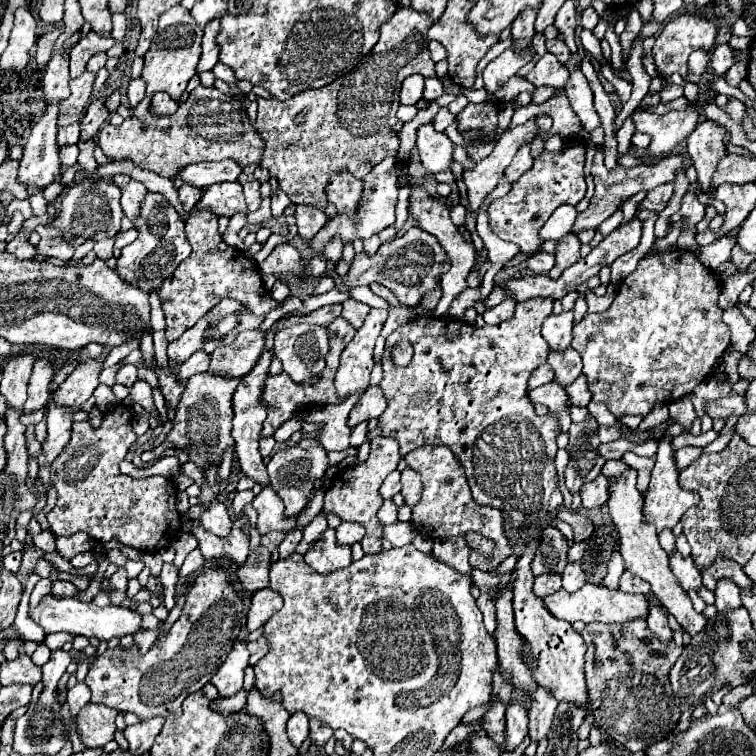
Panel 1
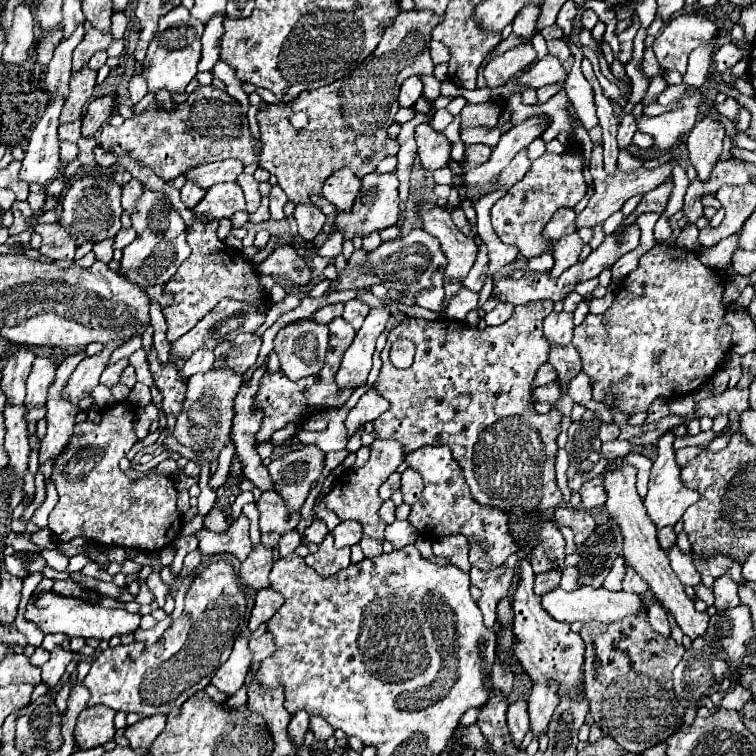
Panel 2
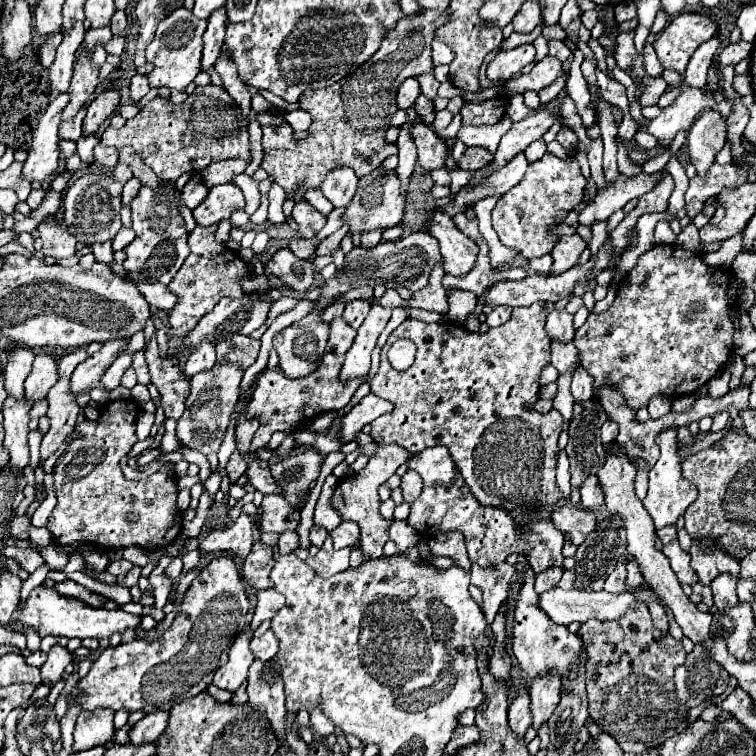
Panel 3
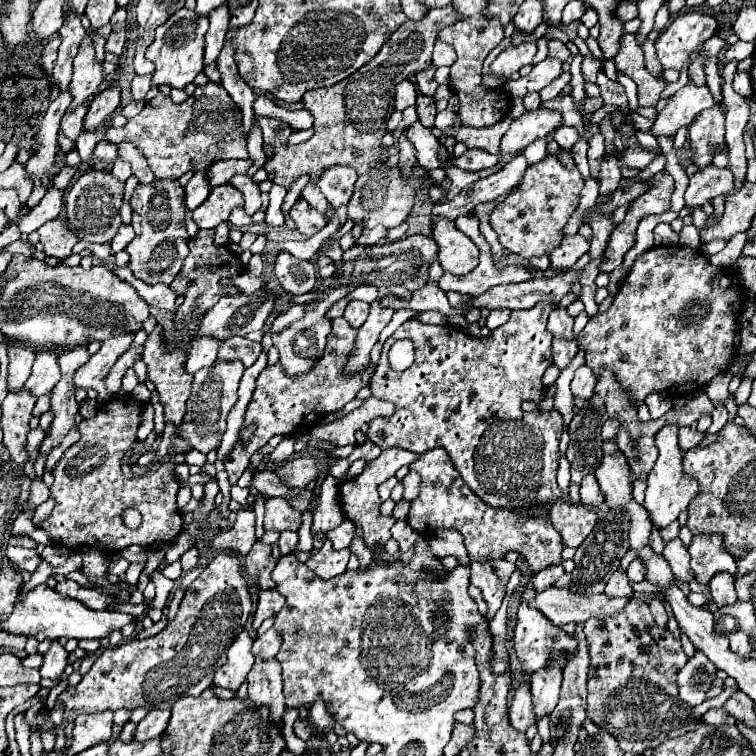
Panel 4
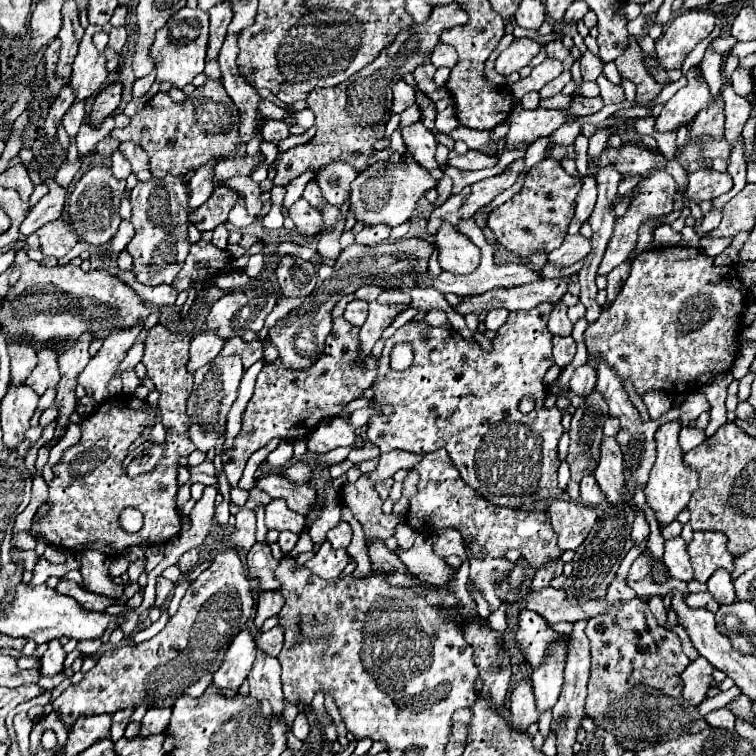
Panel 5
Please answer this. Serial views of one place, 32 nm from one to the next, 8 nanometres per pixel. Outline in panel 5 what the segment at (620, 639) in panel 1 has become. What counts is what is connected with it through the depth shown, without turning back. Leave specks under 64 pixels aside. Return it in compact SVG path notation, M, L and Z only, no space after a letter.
M634 598L630 602L624 602L620 608L614 608L606 614L598 614L588 620L586 632L590 640L590 652L592 652L586 714L596 722L596 726L612 732L626 750L636 752L636 748L652 746L684 734L698 734L704 728L710 728L704 716L698 714L698 706L694 702L686 704L682 696L680 674L686 670L690 660L682 652L678 636L656 622L646 602Z

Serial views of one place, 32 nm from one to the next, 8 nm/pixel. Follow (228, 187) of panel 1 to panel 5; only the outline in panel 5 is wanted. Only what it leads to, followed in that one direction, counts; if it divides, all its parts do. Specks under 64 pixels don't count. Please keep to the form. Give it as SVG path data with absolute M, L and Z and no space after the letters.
M216 186L214 194L208 198L208 202L202 204L200 208L192 210L190 224L194 224L200 232L214 230L218 224L226 222L228 212L234 208L236 202L238 202L238 194L232 188Z

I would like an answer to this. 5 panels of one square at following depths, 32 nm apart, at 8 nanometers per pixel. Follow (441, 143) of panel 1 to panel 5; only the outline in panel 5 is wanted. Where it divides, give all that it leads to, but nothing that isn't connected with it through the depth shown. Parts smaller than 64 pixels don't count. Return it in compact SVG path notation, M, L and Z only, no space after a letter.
M416 122L412 126L402 128L402 138L404 138L408 152L416 158L416 162L420 166L424 166L426 170L438 168L438 162L434 158L438 142L436 142L434 134L428 128L424 128L422 122Z

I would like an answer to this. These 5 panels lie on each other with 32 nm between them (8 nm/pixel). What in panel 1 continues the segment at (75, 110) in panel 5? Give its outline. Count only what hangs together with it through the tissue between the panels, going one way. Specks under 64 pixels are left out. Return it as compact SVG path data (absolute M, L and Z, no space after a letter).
M74 122L70 126L64 126L64 128L58 128L58 144L64 146L64 144L76 144L80 138L80 124Z

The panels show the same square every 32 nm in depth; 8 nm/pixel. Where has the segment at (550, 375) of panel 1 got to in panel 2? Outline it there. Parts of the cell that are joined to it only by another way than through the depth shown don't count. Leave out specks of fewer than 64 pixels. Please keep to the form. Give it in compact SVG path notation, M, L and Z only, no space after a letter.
M544 364L544 366L538 370L538 374L536 374L536 378L534 378L534 384L536 384L536 386L542 386L542 384L548 384L548 382L554 382L554 380L558 380L558 372L556 372L550 364Z

